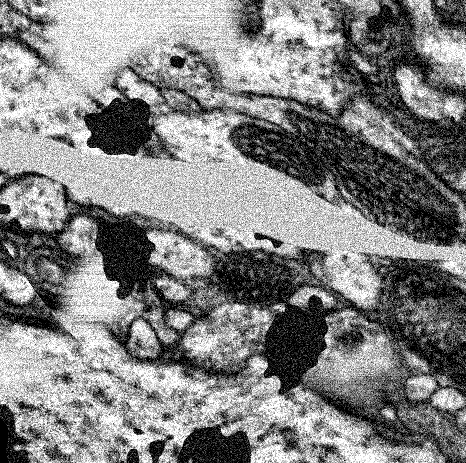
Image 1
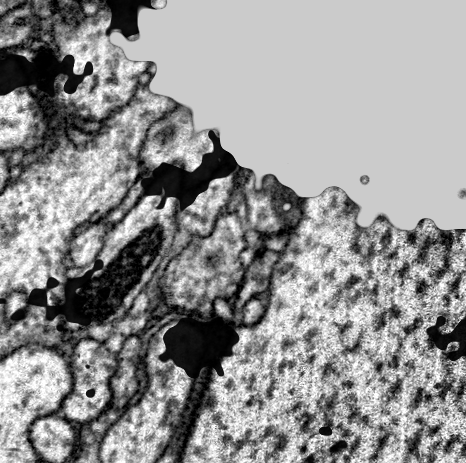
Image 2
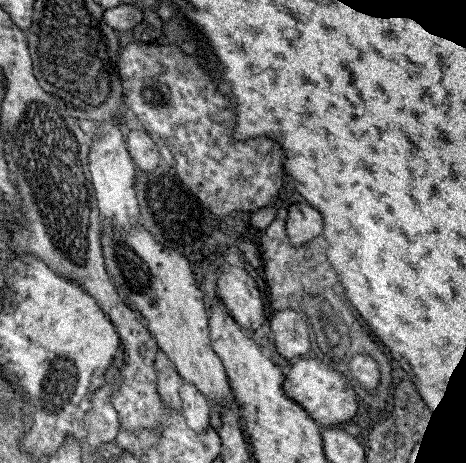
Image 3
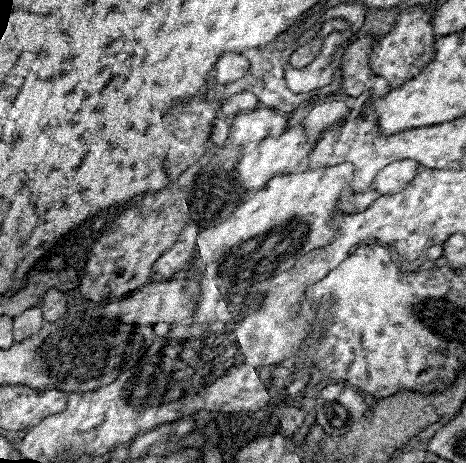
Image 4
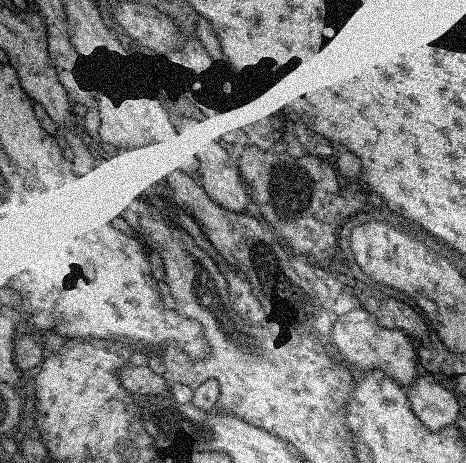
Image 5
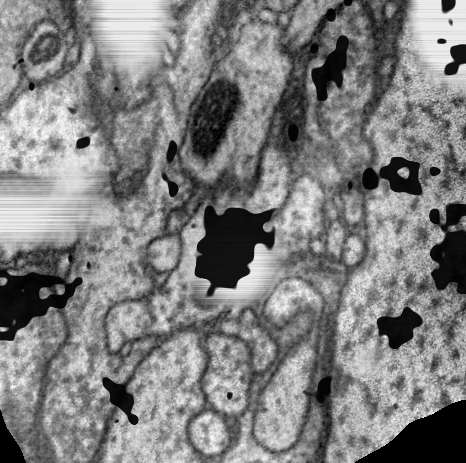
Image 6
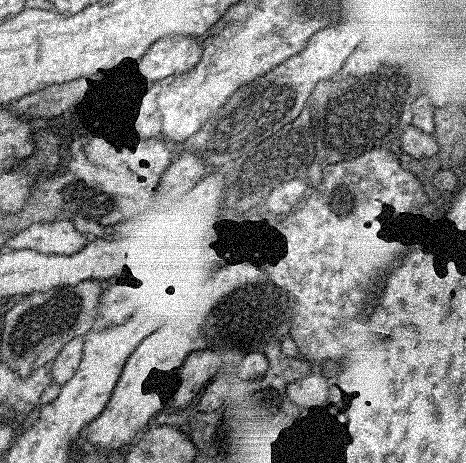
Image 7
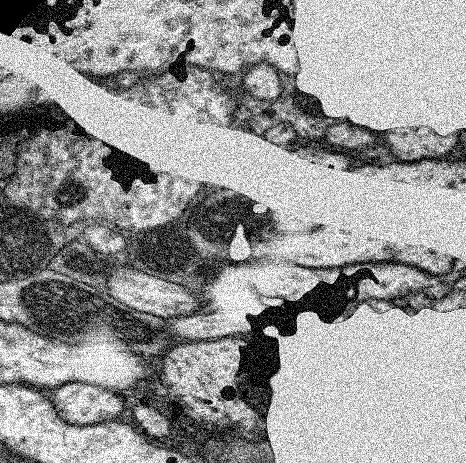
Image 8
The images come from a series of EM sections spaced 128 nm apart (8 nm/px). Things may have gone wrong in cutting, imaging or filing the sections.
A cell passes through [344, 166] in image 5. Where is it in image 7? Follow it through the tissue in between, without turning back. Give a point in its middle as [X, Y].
[312, 392]

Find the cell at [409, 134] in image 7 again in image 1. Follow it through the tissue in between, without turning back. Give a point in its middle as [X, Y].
[419, 386]

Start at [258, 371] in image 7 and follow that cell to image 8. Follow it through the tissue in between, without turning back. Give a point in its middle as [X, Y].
[282, 133]

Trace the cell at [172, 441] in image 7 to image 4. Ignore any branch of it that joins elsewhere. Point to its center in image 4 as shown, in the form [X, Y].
[399, 55]

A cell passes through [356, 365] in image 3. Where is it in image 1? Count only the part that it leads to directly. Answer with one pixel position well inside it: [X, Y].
[20, 290]

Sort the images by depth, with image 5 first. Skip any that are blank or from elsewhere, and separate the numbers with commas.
5, 2, 6, 4, 1, 3, 8, 7

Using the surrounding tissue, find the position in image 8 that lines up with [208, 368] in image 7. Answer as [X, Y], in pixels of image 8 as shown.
[315, 155]

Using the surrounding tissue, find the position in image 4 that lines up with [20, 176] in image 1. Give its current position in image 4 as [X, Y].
[425, 47]

